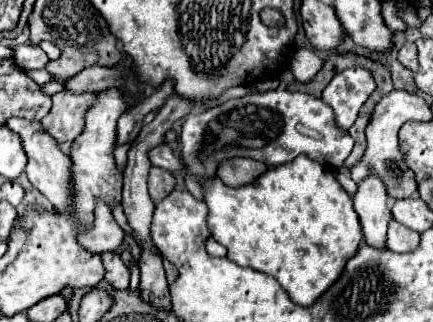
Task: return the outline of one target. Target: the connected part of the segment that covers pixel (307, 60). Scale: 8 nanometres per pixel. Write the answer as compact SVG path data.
M296 48L290 56L290 70L298 82L310 82L318 74L322 64L324 60L314 50Z

